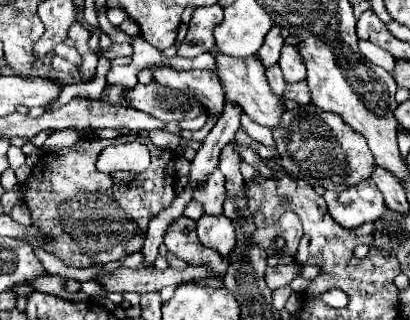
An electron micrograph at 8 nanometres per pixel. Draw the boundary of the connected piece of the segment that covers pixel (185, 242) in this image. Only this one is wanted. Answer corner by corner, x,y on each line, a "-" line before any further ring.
178,217
172,221
164,235
164,243
170,253
182,257
186,263
206,263
212,265
212,269
220,269
220,273
226,271
228,265
224,265
224,259
220,253
204,247
196,235
196,221
188,217

